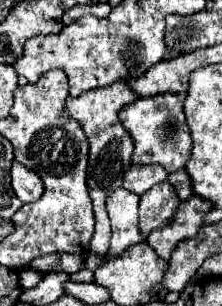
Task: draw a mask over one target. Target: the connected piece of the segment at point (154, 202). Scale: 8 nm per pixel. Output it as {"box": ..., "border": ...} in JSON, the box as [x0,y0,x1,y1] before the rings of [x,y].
{"box":[139,182,179,238],"border":[[[161,182],[151,192],[145,192],[139,202],[139,230],[143,238],[149,236],[151,230],[167,224],[179,206],[179,198],[169,182]]]}

